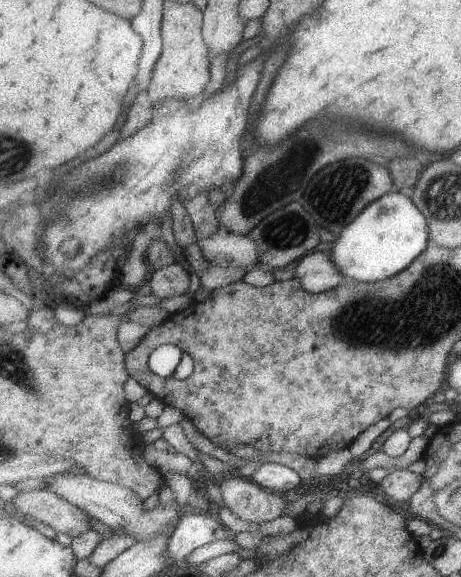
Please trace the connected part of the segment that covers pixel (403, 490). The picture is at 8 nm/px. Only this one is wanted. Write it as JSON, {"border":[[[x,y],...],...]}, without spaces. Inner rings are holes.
{"border":[[[396,470],[388,474],[380,483],[379,487],[396,501],[402,503],[411,499],[420,491],[423,486],[424,476],[410,470]]]}

